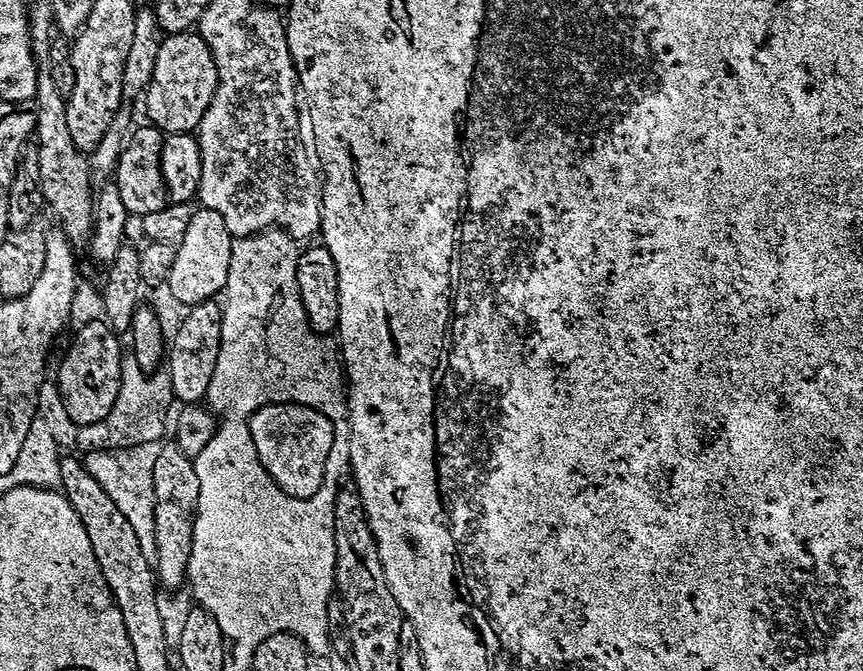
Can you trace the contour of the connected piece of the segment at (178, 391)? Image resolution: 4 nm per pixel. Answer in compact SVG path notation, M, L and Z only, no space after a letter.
M215 299L203 300L201 304L193 304L187 309L184 321L170 336L166 348L166 375L173 388L175 399L181 405L200 404L210 390L210 378L214 378L214 365L218 363L218 350L222 338L220 318L222 308Z

